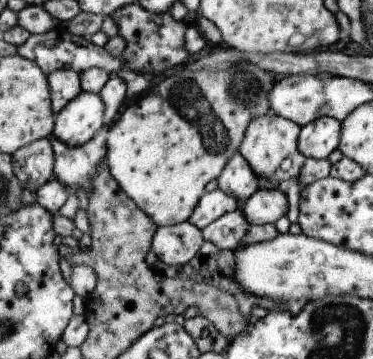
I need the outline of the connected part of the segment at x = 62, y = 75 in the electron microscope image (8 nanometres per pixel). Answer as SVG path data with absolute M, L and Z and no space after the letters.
M55 70L46 75L49 90L50 108L56 114L64 105L67 105L79 92L80 74L73 70Z

